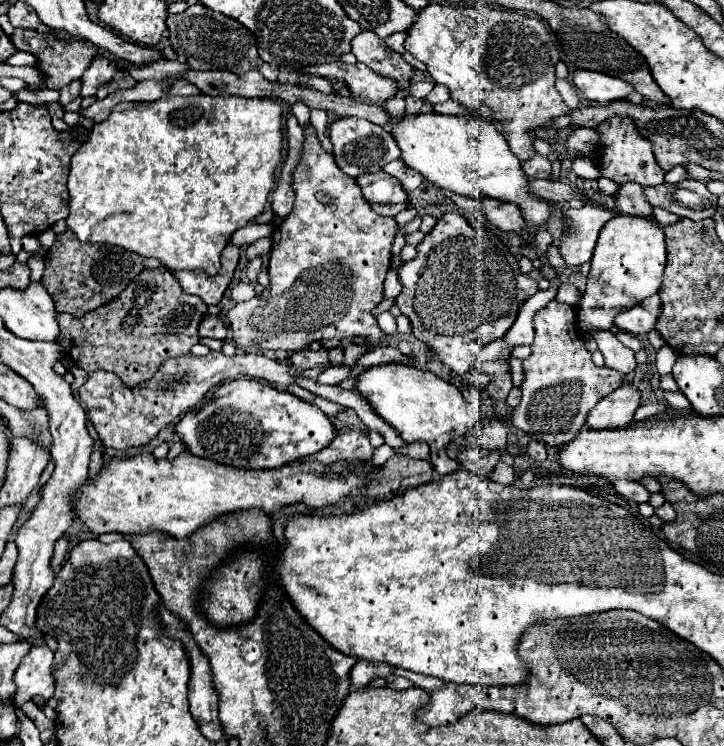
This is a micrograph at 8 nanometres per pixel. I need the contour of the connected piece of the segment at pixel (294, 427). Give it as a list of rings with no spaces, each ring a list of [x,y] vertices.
[[[234,379],[216,387],[202,407],[186,413],[176,423],[174,433],[182,439],[190,455],[240,469],[276,469],[302,457],[316,455],[320,449],[324,449],[324,445],[328,445],[328,441],[332,441],[336,427],[316,405],[306,403],[288,391],[278,391],[272,385],[264,385],[254,379]]]

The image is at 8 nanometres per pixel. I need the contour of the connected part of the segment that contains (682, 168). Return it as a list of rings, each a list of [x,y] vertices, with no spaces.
[[[676,165],[676,167],[672,167],[668,173],[666,173],[666,181],[668,183],[680,183],[680,181],[684,181],[684,179],[688,179],[690,175],[688,175],[688,169],[686,169],[686,165]]]

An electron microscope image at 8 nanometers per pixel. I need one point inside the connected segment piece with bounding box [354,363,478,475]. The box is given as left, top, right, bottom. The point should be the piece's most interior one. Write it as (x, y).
(422, 407)

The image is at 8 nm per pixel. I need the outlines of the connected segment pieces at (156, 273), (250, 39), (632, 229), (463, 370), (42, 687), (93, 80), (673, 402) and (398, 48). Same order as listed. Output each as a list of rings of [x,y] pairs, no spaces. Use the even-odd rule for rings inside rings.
[[[166,267],[144,269],[138,281],[132,281],[110,303],[78,319],[68,313],[58,313],[58,343],[84,371],[112,371],[134,389],[148,383],[166,359],[190,353],[192,345],[200,341],[198,325],[206,315],[208,305],[200,297],[184,293],[172,271]]]
[[[200,3],[188,7],[184,13],[168,15],[166,25],[170,29],[170,43],[180,59],[184,59],[192,69],[224,69],[232,73],[248,73],[252,69],[260,69],[266,65],[260,61],[256,51],[256,37],[250,29],[240,25],[240,21],[216,13]]]
[[[618,215],[610,219],[598,237],[588,285],[578,305],[578,319],[590,327],[604,331],[614,325],[614,315],[620,309],[638,305],[642,299],[658,293],[662,283],[664,261],[664,231],[646,217]]]
[[[448,211],[438,219],[436,227],[418,245],[418,257],[406,261],[398,269],[398,277],[404,289],[396,297],[396,305],[412,321],[412,333],[428,347],[438,349],[440,361],[456,375],[470,373],[478,365],[476,357],[480,349],[490,341],[502,339],[516,321],[518,307],[538,293],[538,281],[520,273],[518,261],[508,247],[496,235],[488,237],[474,231],[458,211]],[[466,275],[494,275],[494,279],[466,279]]]
[[[32,647],[30,653],[22,659],[20,667],[14,673],[16,683],[16,705],[24,705],[34,695],[42,695],[50,699],[54,693],[52,681],[52,657],[54,653],[50,647]]]
[[[110,57],[94,59],[88,71],[82,75],[82,97],[96,95],[98,87],[112,81],[112,77],[118,73],[118,63]]]
[[[664,391],[664,399],[674,409],[686,409],[686,407],[690,407],[690,401],[680,391]]]
[[[394,33],[394,35],[390,35],[390,37],[386,37],[384,41],[386,41],[386,45],[390,47],[390,49],[394,49],[396,53],[400,53],[410,65],[414,65],[416,69],[420,69],[420,71],[426,71],[426,65],[422,63],[422,61],[418,61],[418,59],[414,59],[406,49],[404,49],[404,39],[408,37],[408,33]]]

